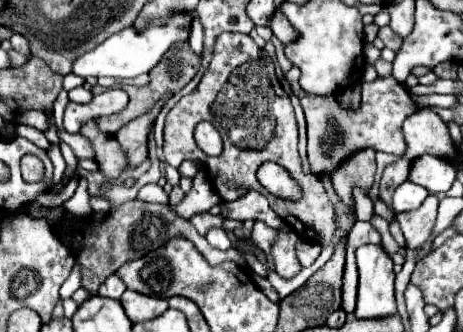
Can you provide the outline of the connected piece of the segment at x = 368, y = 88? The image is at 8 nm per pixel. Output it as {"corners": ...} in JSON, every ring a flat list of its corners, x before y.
{"corners":[[294,66,286,80,292,86,292,92,300,98,300,104,308,122,308,158,310,172,318,178,332,176,334,168,338,168,344,160,352,156,352,152,360,152,372,148,376,152,388,152,394,156,402,156,406,150,406,142,402,136,402,122,414,112,412,98,402,84,398,84,392,76,376,78,374,82,366,82,362,86,362,102,356,110,346,110,338,104,336,96,314,96,306,94,300,84,300,70]]}

